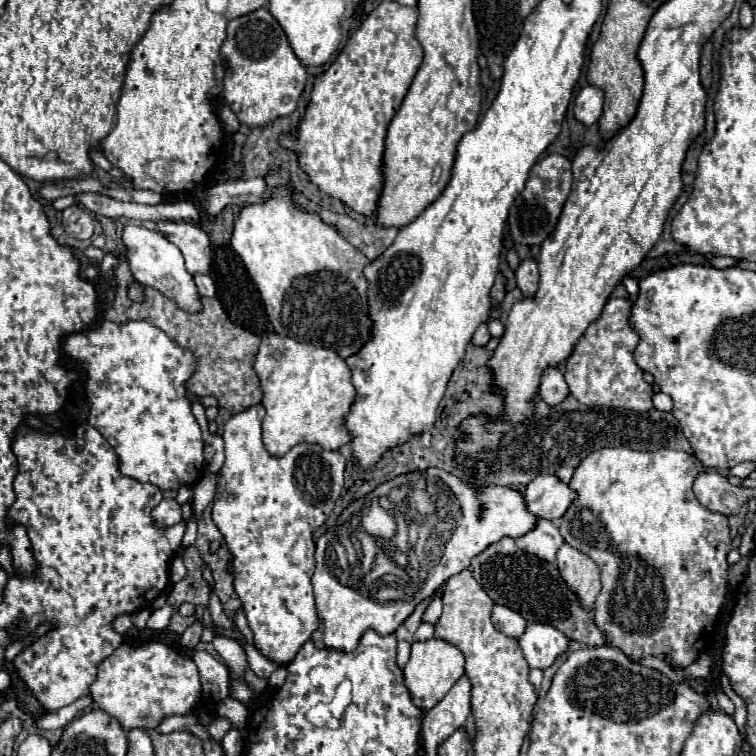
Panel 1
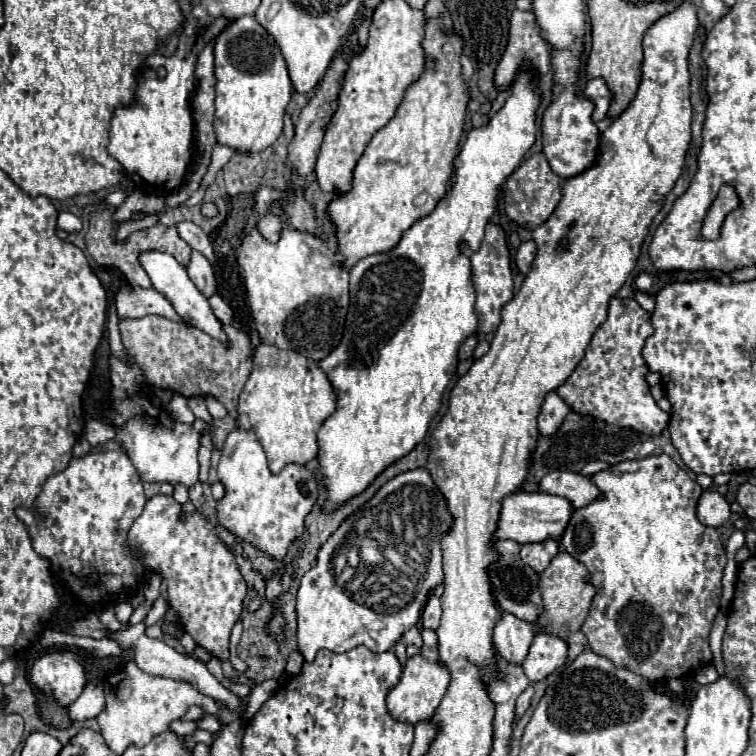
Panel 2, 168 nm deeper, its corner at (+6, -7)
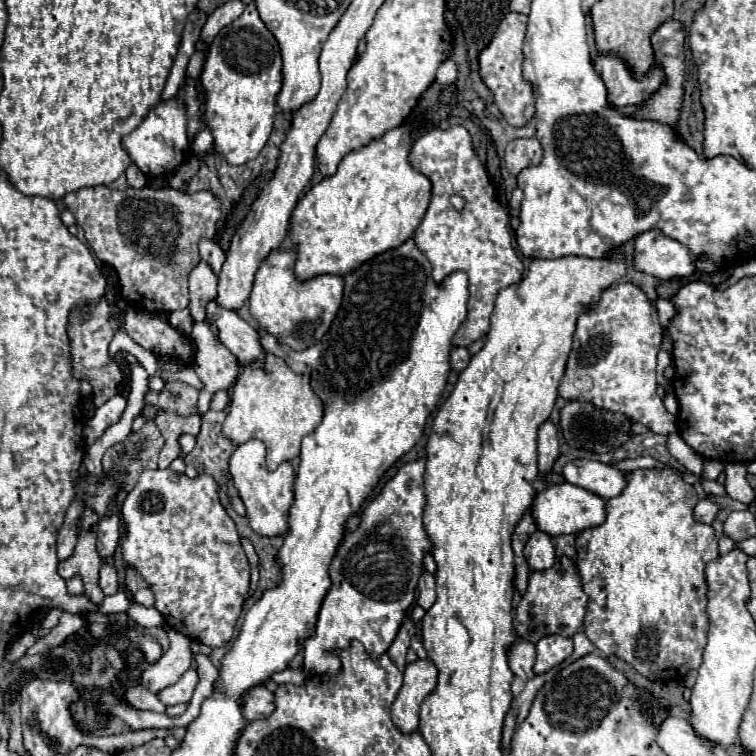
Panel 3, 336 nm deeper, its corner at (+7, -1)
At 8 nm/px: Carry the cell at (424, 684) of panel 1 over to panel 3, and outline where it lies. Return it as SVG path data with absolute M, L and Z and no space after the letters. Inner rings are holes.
M415 660L407 664L403 686L391 706L391 720L401 732L413 732L419 726L421 702L437 686L437 668L431 660Z

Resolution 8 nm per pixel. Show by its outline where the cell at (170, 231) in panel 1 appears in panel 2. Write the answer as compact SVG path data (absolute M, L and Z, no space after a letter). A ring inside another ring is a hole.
M192 252L192 260L188 264L188 276L194 282L194 286L204 294L204 296L214 296L216 294L216 276L210 266L210 262L200 254Z

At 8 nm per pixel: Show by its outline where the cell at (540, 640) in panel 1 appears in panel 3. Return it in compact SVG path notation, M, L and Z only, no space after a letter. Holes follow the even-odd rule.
M549 634L543 636L537 644L537 660L535 660L535 674L543 674L551 670L553 666L561 664L571 652L573 652L573 640L561 634Z

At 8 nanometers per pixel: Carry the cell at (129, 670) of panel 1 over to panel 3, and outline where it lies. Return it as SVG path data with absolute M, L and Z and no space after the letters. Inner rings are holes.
M189 668L181 678L179 682L163 688L161 692L157 692L157 698L165 704L165 706L171 706L171 704L181 704L181 702L189 702L191 696L193 696L193 690L197 686L199 678L197 678L197 672L193 668Z

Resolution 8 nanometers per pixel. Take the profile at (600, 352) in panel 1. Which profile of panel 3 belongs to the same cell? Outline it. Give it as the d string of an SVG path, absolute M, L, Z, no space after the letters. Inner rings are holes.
M629 282L607 288L601 300L577 322L573 350L559 384L559 396L567 402L593 402L593 406L601 410L621 412L631 422L639 422L655 434L669 436L677 432L677 418L665 410L655 392L661 332L655 306L645 292Z

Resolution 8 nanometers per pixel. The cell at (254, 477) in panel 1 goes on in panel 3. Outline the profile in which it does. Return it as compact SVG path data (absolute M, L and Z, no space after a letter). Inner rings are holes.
M249 440L235 446L229 458L229 474L233 484L247 508L249 526L257 534L287 534L289 532L289 506L293 504L293 482L295 472L289 462L283 462L279 470L269 472L265 468L265 446L261 440Z

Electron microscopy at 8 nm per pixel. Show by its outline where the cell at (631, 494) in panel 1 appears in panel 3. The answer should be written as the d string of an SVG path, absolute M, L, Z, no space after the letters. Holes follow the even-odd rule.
M673 466L633 470L629 472L625 490L617 498L607 500L605 522L581 530L575 540L577 570L589 598L589 612L583 620L585 636L603 656L625 660L649 680L683 680L689 670L701 666L709 630L705 566L713 562L713 558L719 558L719 542L713 526L693 518L697 500L695 488L683 482L681 472Z

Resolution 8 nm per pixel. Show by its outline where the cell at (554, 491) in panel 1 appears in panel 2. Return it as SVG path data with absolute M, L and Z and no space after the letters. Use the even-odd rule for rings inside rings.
M554 470L554 472L546 474L540 482L540 492L566 496L574 508L582 508L582 506L602 498L602 492L590 480L590 476L570 472L570 470L564 470L564 472Z

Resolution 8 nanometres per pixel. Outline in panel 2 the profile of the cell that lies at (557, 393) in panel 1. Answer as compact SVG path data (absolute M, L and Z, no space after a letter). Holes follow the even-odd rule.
M550 392L546 396L546 400L544 400L542 410L540 410L540 416L538 416L540 434L544 438L550 438L552 434L556 434L568 412L570 412L570 406L566 406L556 392Z

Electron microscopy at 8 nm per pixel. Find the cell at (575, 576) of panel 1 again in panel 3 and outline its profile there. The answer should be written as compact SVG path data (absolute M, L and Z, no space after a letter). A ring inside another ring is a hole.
M559 556L553 568L531 572L527 592L515 610L513 628L519 636L523 636L533 644L547 634L573 636L583 622L585 608L587 608L587 596L581 588L581 578L575 568L575 562L571 558Z

